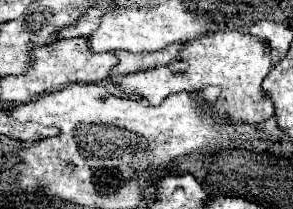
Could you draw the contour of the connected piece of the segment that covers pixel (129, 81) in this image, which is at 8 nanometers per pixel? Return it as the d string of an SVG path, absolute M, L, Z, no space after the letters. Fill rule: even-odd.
M225 30L185 42L175 64L165 64L153 70L125 74L123 78L111 76L111 82L117 88L121 88L123 94L141 96L151 106L161 104L169 94L201 92L205 86L221 86L221 96L215 102L213 110L221 116L237 120L237 124L249 124L251 128L257 128L273 116L273 104L271 100L263 98L261 92L261 82L269 74L271 66L273 66L271 52L263 40L251 34Z

